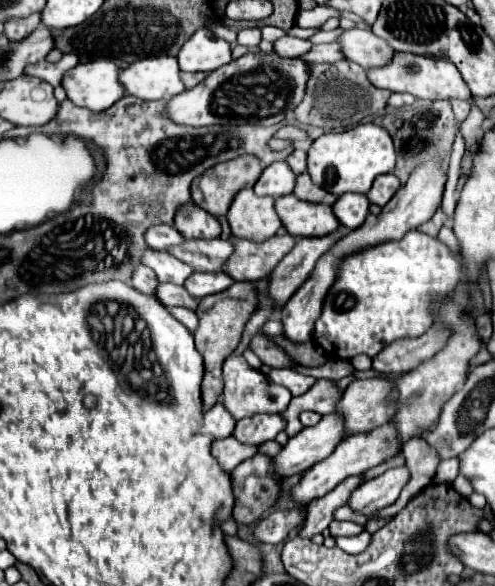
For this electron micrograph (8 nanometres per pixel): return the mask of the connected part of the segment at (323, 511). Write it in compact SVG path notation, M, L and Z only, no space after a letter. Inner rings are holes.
M365 475L347 477L343 483L339 483L339 487L335 487L335 491L329 491L327 495L323 495L323 499L315 499L315 503L309 503L307 519L299 535L305 539L311 539L315 533L321 533L323 529L327 529L329 523L333 521L335 509L345 505L347 499L351 497L351 491L355 491L355 487L359 487L363 481L365 481Z

